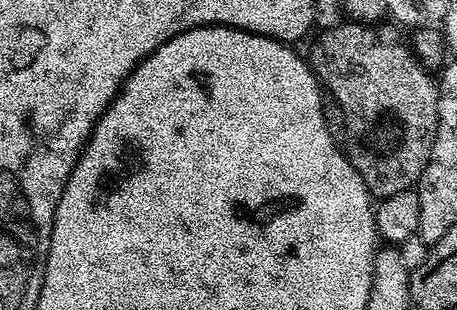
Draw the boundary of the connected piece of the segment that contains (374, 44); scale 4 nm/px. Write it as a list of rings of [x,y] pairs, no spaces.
[[[342,22],[318,31],[313,49],[307,52],[309,67],[318,76],[324,91],[333,96],[343,110],[346,119],[343,151],[351,166],[359,170],[373,198],[399,194],[399,190],[413,188],[420,181],[437,133],[438,81],[429,77],[432,76],[430,69],[414,56],[410,41],[406,37],[404,40],[400,31],[400,27],[389,22]]]

